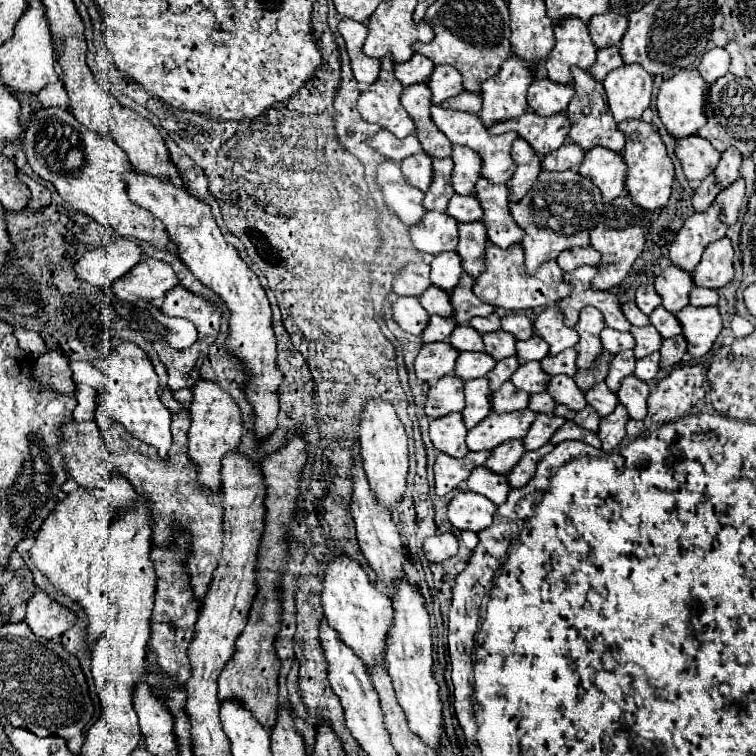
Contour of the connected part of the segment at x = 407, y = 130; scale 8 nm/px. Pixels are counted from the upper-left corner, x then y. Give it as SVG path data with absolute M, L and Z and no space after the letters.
M385 56L381 58L379 78L367 90L361 92L357 100L357 110L365 122L379 124L397 138L405 138L413 134L415 124L411 124L411 118L399 102L401 92L403 86L393 74L393 58Z

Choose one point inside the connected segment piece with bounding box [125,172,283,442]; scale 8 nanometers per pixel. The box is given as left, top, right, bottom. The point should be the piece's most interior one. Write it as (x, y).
(200, 244)

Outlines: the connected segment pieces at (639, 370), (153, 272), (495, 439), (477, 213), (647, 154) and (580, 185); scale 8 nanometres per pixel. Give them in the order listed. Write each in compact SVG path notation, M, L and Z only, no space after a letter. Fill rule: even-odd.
M653 352L653 354L637 360L633 374L635 374L639 380L649 382L649 380L655 378L657 372L659 372L659 352Z
M141 260L129 274L111 284L111 294L127 304L135 304L139 300L153 302L163 298L175 286L177 278L171 266L159 260Z
M525 408L511 414L497 414L491 412L483 422L479 422L475 428L467 434L467 448L469 450L493 450L499 444L513 440L513 438L525 438L531 422L535 420L535 412Z
M453 194L447 204L445 214L455 218L457 222L475 222L475 220L481 220L483 208L479 206L479 200L473 194L471 196Z
M625 120L617 124L617 128L625 134L625 150L623 160L627 164L627 178L625 178L625 190L629 192L631 200L645 212L663 210L669 202L671 186L673 186L673 164L671 158L661 142L661 136L651 130L651 124L643 120Z
M541 170L535 186L519 202L511 204L509 210L517 226L525 232L521 246L525 252L525 268L529 272L533 272L541 262L555 260L557 256L559 256L557 258L559 268L563 268L563 272L571 272L583 264L589 266L599 264L599 252L587 246L589 232L597 226L599 214L603 212L601 192L591 180L583 178L573 170L565 170L565 172ZM573 246L581 246L581 248L573 248Z

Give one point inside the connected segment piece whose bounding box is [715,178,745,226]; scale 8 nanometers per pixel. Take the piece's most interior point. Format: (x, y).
(729, 199)

